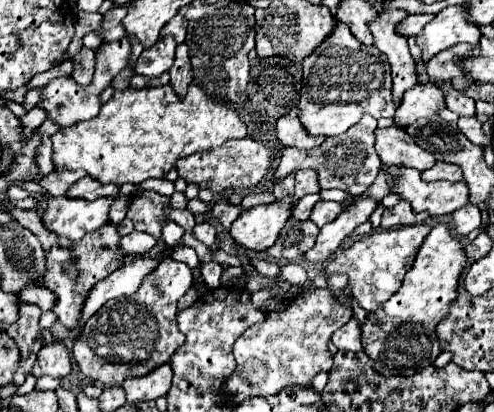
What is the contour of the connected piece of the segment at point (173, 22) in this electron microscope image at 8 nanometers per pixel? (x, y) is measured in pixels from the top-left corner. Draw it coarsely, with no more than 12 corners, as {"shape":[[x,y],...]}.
{"shape":[[176,13],[162,29],[184,43],[186,19]]}

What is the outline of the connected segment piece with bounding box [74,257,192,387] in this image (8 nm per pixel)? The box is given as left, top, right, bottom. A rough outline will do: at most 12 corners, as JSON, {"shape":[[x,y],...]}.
{"shape":[[166,257],[74,341],[106,387],[148,375],[186,337],[176,303],[192,269]]}

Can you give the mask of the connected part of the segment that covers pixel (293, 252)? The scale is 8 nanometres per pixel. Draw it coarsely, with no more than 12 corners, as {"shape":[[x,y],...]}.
{"shape":[[290,217],[266,253],[292,261],[314,247],[318,227]]}

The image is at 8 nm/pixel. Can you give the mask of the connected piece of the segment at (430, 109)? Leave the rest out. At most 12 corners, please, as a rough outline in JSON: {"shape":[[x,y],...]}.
{"shape":[[414,85],[396,109],[394,125],[408,127],[444,109],[442,91]]}

